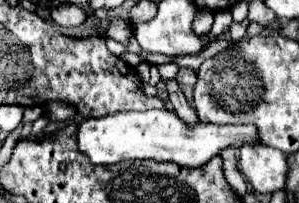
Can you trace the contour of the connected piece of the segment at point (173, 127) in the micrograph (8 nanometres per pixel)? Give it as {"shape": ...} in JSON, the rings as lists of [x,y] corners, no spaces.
{"shape":[[[166,108],[144,112],[120,112],[104,118],[88,118],[78,126],[78,146],[92,164],[116,164],[122,160],[160,160],[174,162],[186,168],[200,168],[214,156],[222,156],[224,150],[240,150],[242,146],[256,146],[258,130],[254,124],[244,126],[216,126],[208,122],[186,124]]]}

